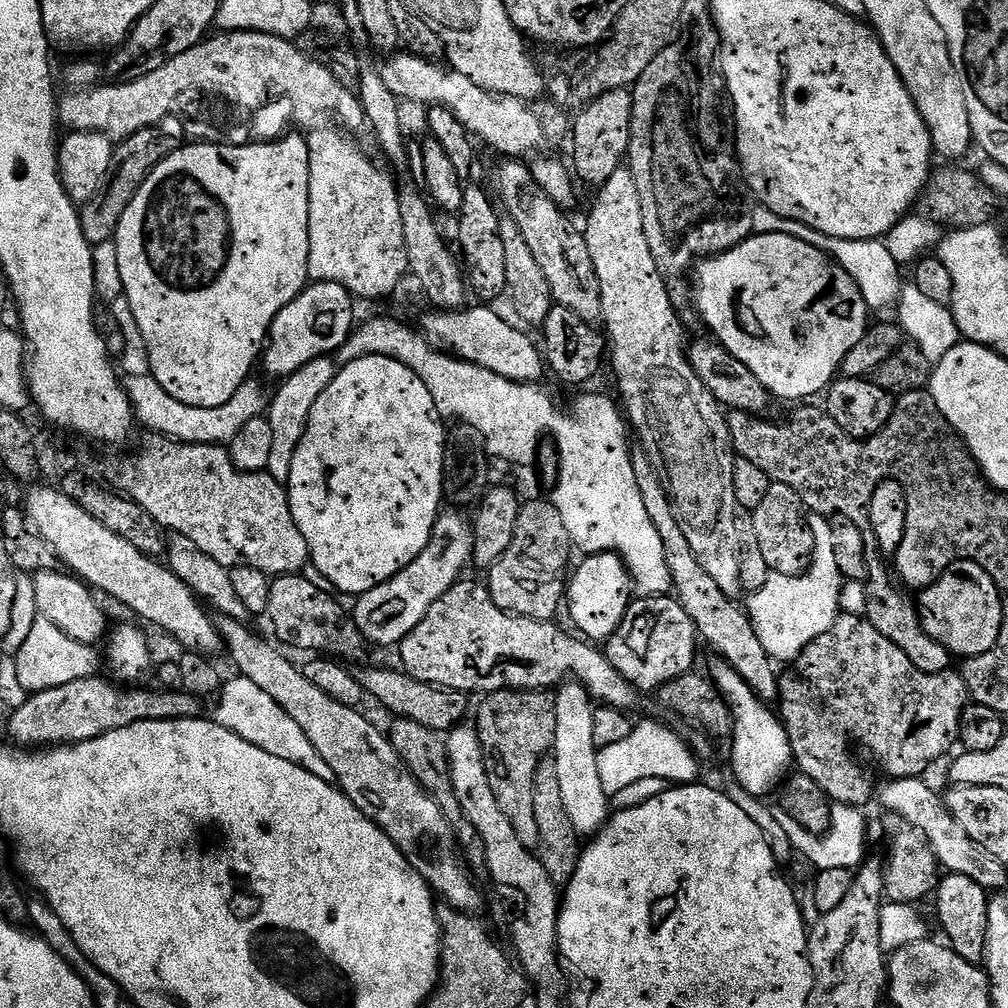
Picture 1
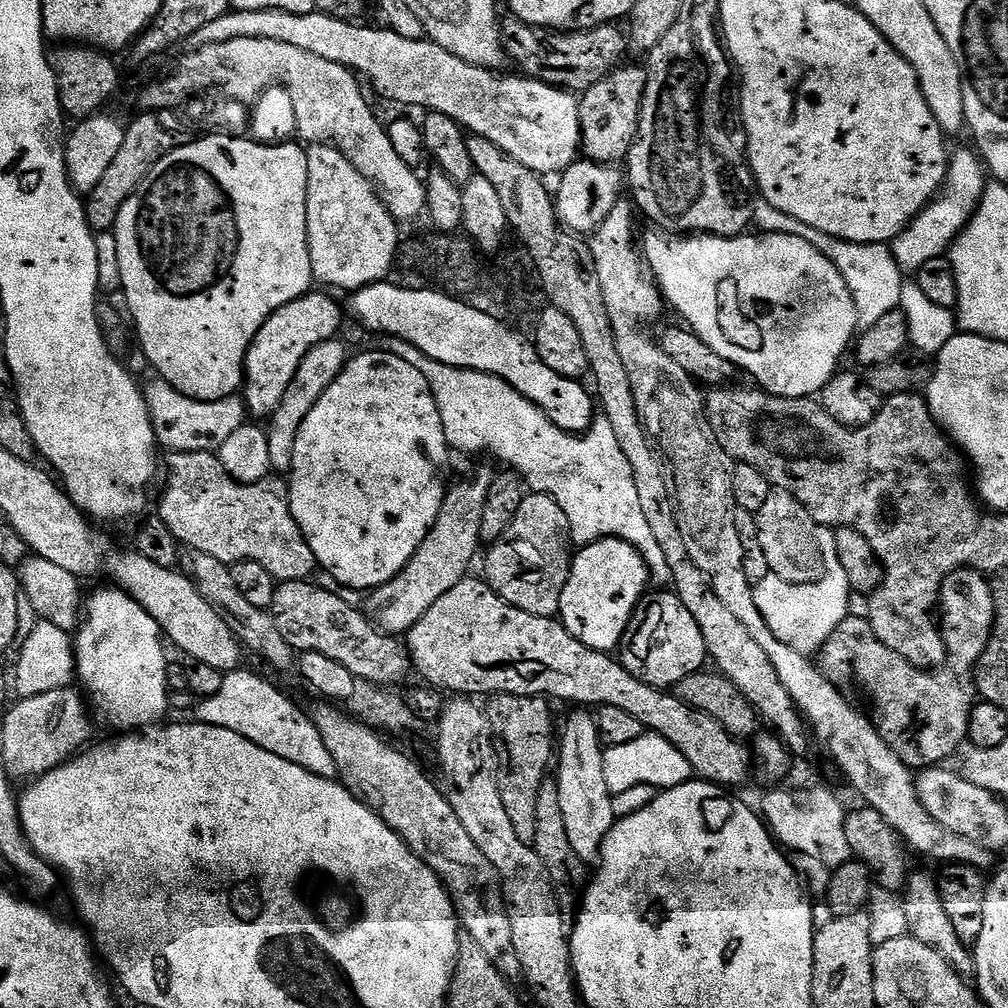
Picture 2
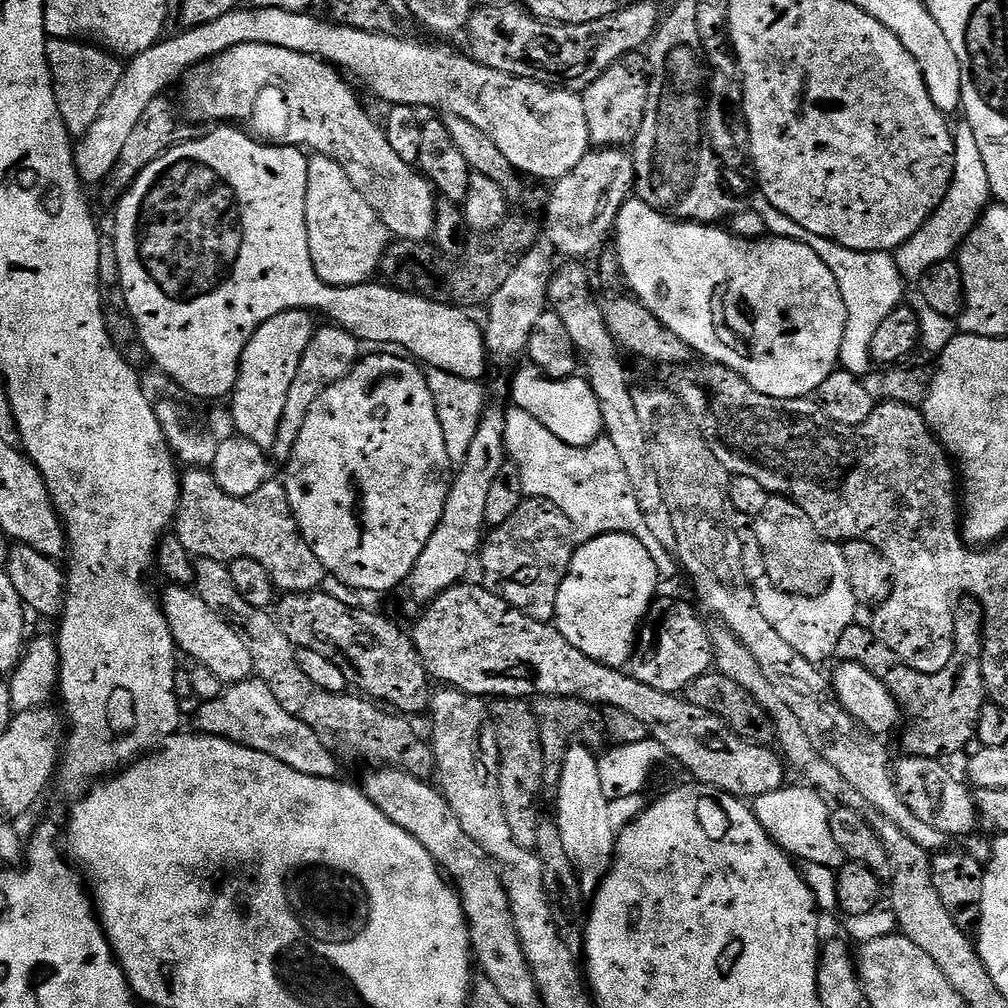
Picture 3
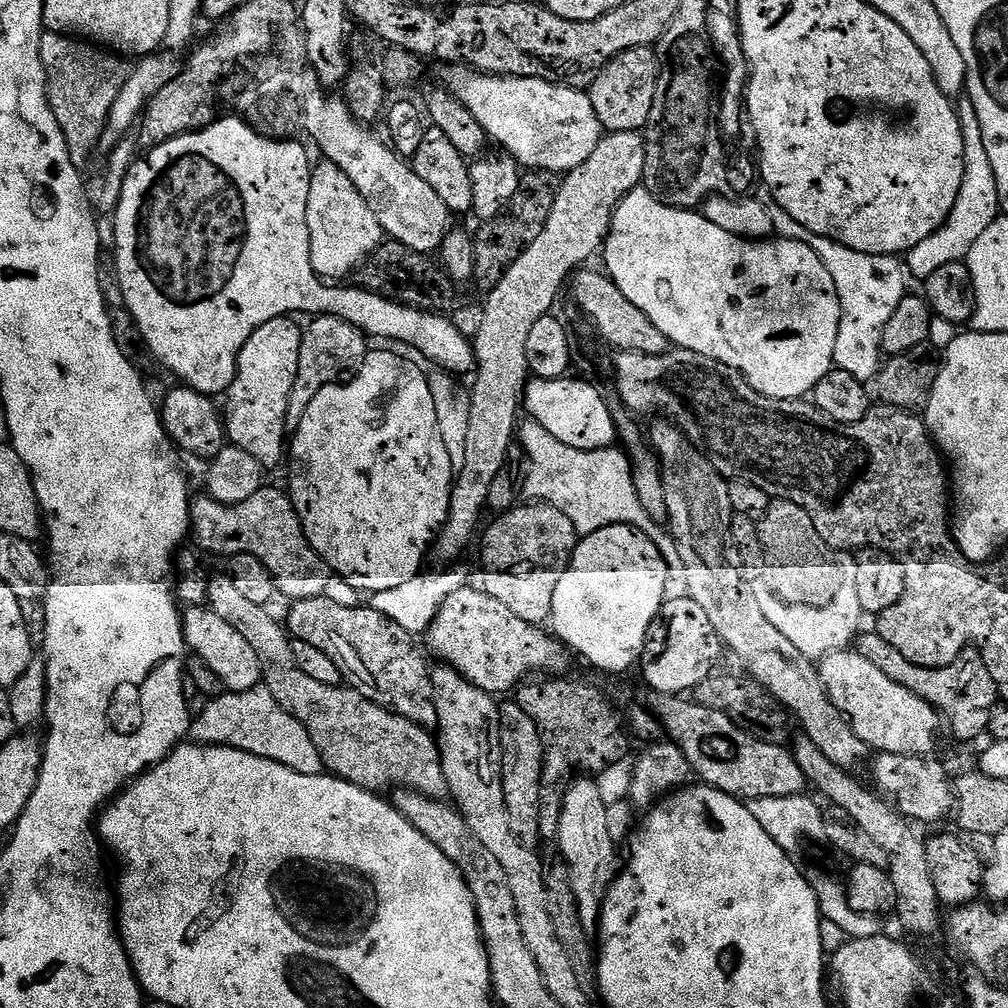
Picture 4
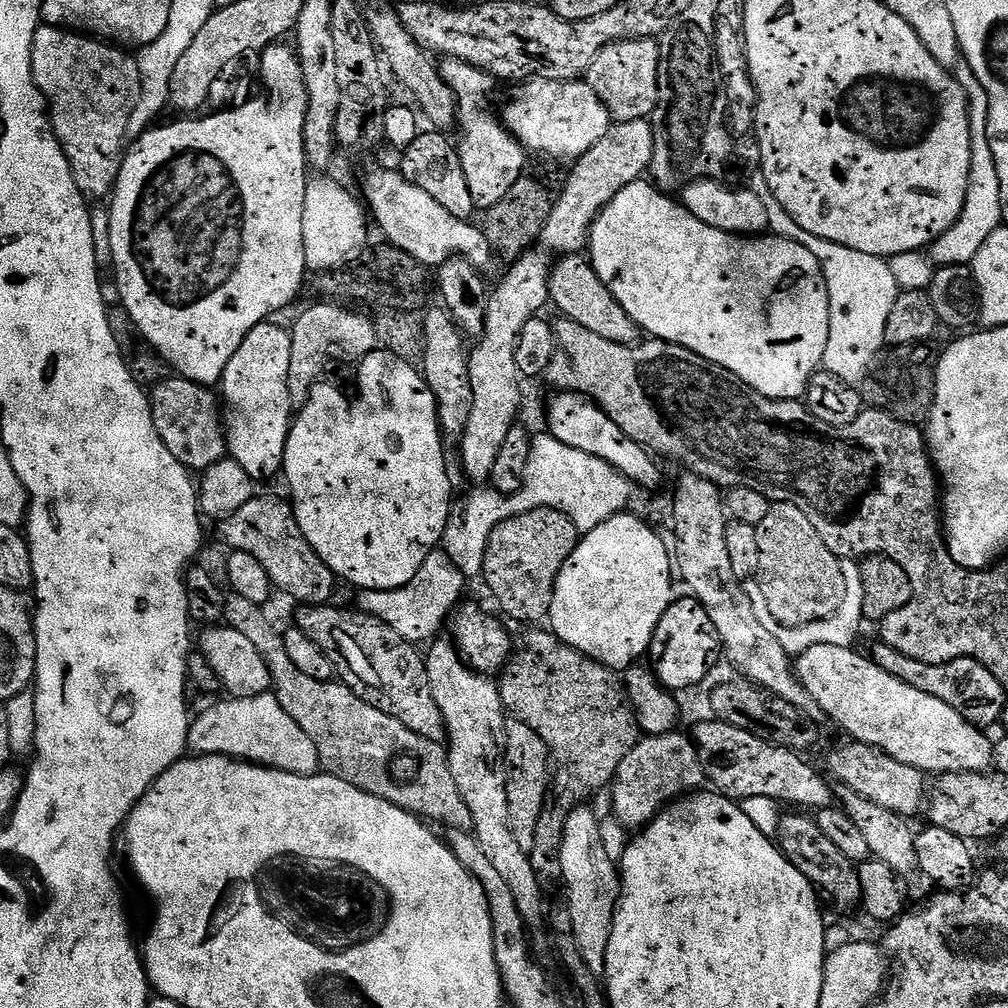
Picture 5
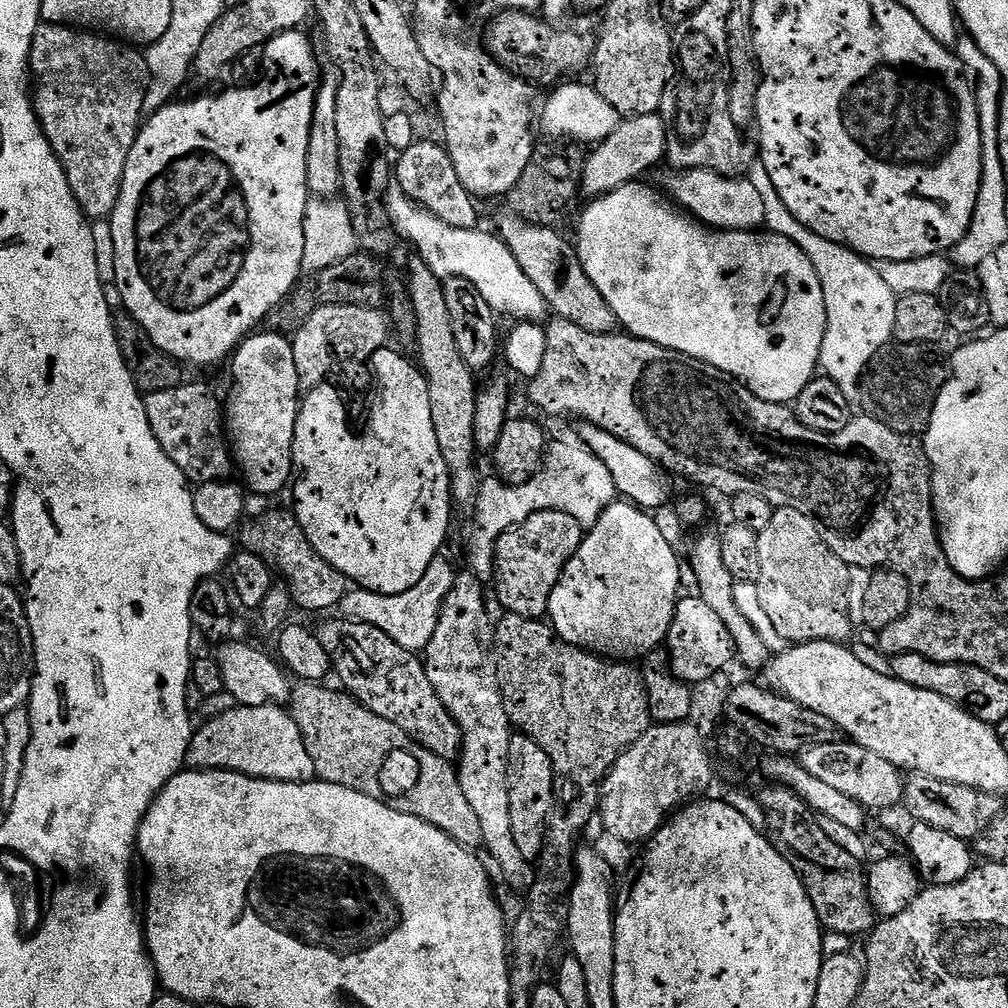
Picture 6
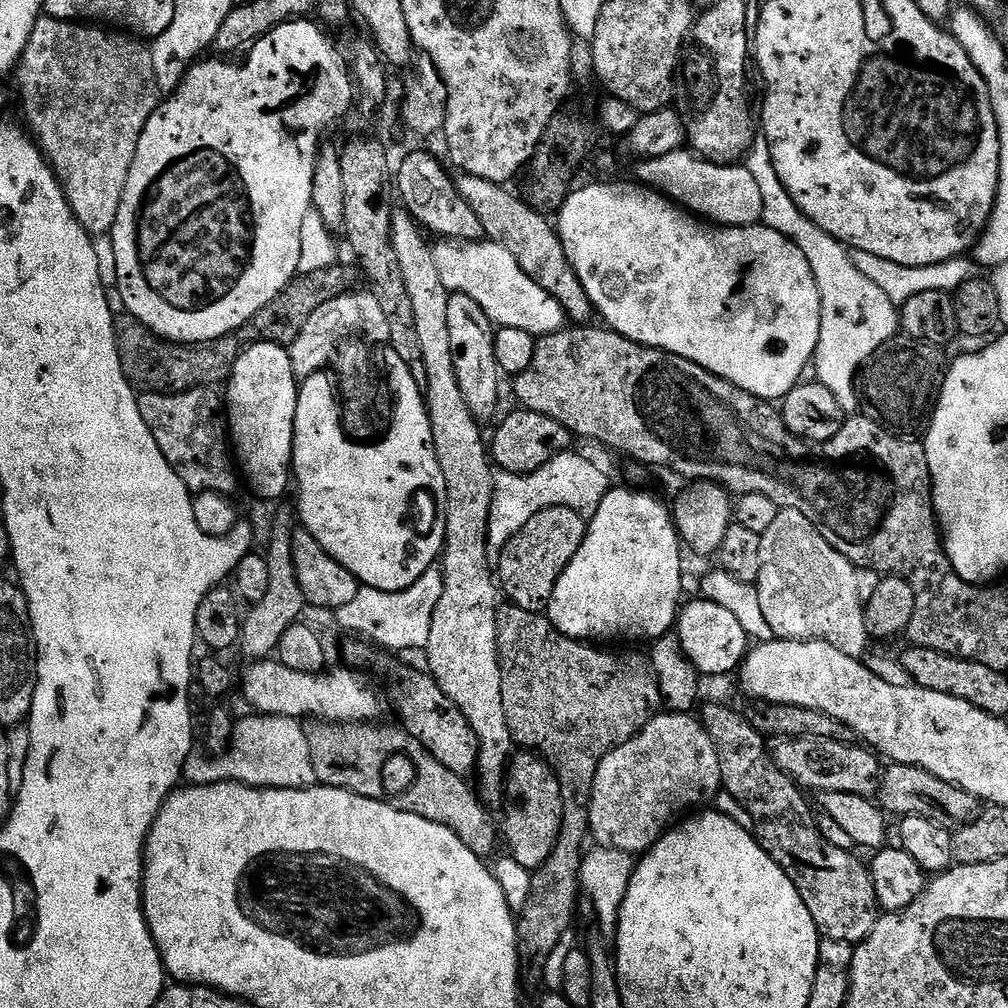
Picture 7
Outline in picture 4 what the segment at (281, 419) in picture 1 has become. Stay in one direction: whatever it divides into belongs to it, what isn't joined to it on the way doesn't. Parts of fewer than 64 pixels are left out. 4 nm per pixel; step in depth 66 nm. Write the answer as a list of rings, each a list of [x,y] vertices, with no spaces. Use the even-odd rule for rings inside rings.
[[[317,316],[311,321],[309,328],[302,332],[302,350],[298,354],[298,374],[294,378],[294,386],[290,390],[290,402],[286,410],[286,422],[289,429],[295,430],[302,422],[302,414],[306,414],[306,406],[314,402],[314,394],[328,384],[341,379],[347,368],[359,369],[364,355],[368,352],[369,341],[363,332],[359,332],[350,322],[342,322],[333,316]]]

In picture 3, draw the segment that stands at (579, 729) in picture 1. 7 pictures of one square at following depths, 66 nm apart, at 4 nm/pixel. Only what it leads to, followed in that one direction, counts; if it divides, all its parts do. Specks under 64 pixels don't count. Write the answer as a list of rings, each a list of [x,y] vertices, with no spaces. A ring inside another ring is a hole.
[[[584,742],[569,748],[562,761],[560,785],[556,788],[556,816],[554,823],[562,834],[562,846],[570,854],[570,862],[576,867],[580,888],[586,894],[595,893],[609,872],[616,854],[618,833],[610,826],[610,806],[606,794],[602,794],[602,774],[597,753],[592,753]]]

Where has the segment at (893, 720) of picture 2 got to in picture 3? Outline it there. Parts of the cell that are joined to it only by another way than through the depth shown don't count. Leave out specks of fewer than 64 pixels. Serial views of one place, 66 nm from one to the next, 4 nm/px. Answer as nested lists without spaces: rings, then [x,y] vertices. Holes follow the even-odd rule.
[[[966,596],[957,604],[954,640],[953,656],[944,670],[938,670],[938,674],[922,674],[918,670],[910,670],[910,666],[906,666],[904,661],[898,658],[898,654],[894,654],[884,646],[868,626],[848,628],[837,644],[835,655],[841,661],[860,664],[866,670],[870,670],[870,674],[877,676],[891,690],[892,697],[899,702],[901,709],[907,715],[908,712],[912,715],[912,725],[904,736],[903,751],[907,755],[925,756],[931,760],[948,758],[944,756],[952,756],[955,752],[962,751],[968,743],[976,740],[978,716],[986,702],[986,693],[984,691],[984,608],[975,597]]]

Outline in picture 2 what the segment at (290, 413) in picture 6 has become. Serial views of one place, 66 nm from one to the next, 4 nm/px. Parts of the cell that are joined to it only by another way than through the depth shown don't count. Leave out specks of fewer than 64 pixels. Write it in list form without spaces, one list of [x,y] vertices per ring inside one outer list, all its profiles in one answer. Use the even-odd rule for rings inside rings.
[[[309,291],[307,296],[300,296],[294,302],[282,306],[258,330],[254,342],[248,347],[248,357],[244,360],[246,383],[242,388],[242,399],[248,405],[253,417],[271,418],[282,402],[282,394],[294,382],[302,358],[310,354],[316,346],[327,340],[337,339],[340,327],[346,320],[346,312],[332,296],[324,292]]]

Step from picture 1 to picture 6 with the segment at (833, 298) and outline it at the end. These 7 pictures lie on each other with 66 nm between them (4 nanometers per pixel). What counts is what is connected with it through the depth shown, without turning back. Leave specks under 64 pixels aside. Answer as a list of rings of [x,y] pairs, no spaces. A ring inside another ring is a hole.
[[[633,182],[609,192],[607,196],[598,196],[588,202],[584,213],[580,216],[580,221],[576,224],[574,247],[590,282],[594,282],[598,294],[602,294],[602,298],[606,298],[610,310],[614,310],[617,325],[627,335],[636,336],[640,340],[649,340],[658,346],[666,346],[670,350],[678,350],[682,354],[690,354],[690,358],[698,358],[702,362],[730,374],[735,380],[740,380],[758,398],[775,404],[791,405],[817,375],[822,338],[826,334],[826,326],[828,325],[826,322],[826,298],[822,298],[822,282],[818,282],[818,274],[814,270],[810,258],[806,258],[806,254],[793,240],[779,236],[777,232],[767,230],[725,232],[710,228],[685,214],[663,191],[660,192],[647,188],[644,182]]]

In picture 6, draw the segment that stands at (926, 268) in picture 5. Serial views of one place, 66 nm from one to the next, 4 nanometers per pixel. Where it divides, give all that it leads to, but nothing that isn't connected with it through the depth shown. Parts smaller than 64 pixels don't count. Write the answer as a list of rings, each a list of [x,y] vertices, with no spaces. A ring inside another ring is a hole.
[[[753,163],[746,178],[752,183],[754,190],[758,190],[766,205],[764,222],[767,231],[790,238],[806,254],[806,258],[810,258],[818,274],[818,282],[822,282],[822,298],[826,298],[828,325],[822,338],[819,367],[823,375],[834,381],[844,394],[856,398],[859,392],[861,395],[861,384],[865,379],[868,363],[878,349],[893,339],[894,310],[898,296],[906,293],[938,294],[942,284],[954,271],[951,259],[947,255],[938,254],[902,262],[882,260],[873,263],[856,252],[851,252],[846,246],[830,242],[814,234],[814,230],[802,226],[802,222],[798,222],[798,218],[794,218],[794,214],[786,210],[782,198],[778,198],[778,190],[774,190],[774,182],[770,182],[770,174],[766,174],[764,164]]]

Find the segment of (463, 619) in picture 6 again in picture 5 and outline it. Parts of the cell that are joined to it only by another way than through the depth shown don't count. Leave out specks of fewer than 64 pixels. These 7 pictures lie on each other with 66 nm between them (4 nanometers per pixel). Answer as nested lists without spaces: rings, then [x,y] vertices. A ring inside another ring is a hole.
[[[437,639],[429,652],[426,652],[424,665],[426,678],[430,682],[430,690],[434,694],[434,702],[438,702],[438,710],[442,710],[444,725],[448,728],[446,737],[446,751],[450,762],[450,774],[454,774],[454,786],[458,786],[458,794],[462,794],[462,802],[466,802],[472,815],[472,832],[478,846],[490,858],[491,864],[502,874],[510,891],[514,894],[514,902],[522,914],[524,923],[529,926],[545,923],[544,892],[542,881],[536,875],[529,852],[518,846],[518,838],[514,838],[514,830],[510,830],[510,802],[506,802],[506,782],[508,773],[504,762],[504,726],[506,723],[506,709],[500,689],[495,679],[478,673],[464,660],[451,639]]]

